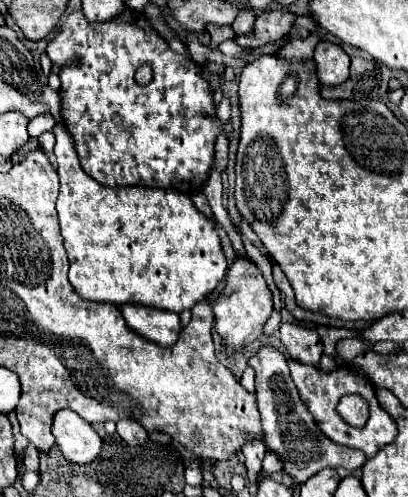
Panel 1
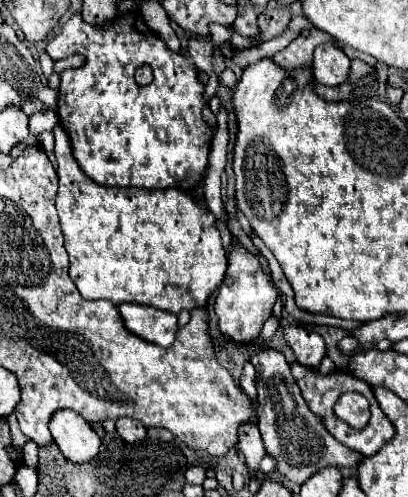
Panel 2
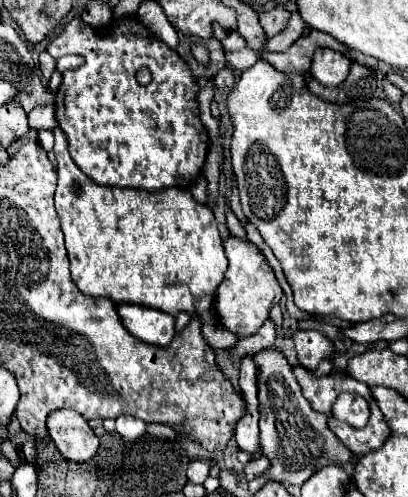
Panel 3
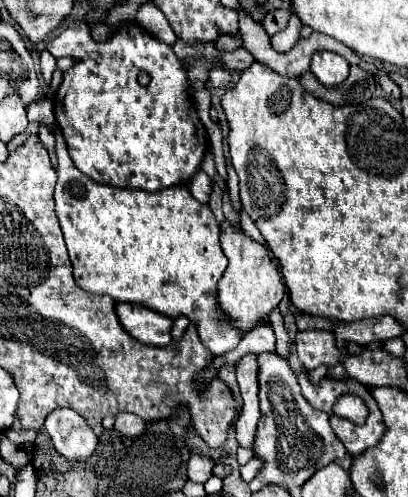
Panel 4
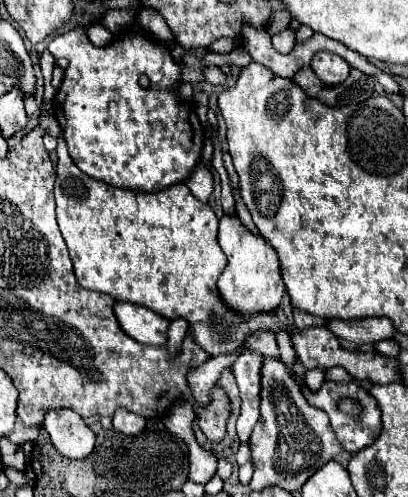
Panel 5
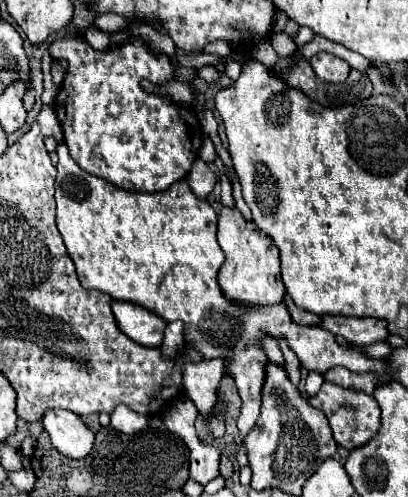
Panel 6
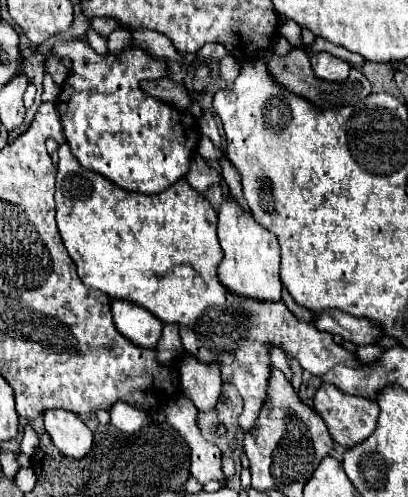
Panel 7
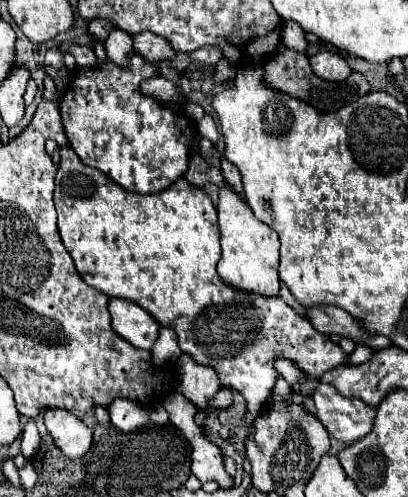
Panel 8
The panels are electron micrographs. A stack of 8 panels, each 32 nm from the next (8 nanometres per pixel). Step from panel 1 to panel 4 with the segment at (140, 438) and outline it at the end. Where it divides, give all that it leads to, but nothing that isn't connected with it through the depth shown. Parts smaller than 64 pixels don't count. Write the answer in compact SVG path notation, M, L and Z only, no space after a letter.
M118 412L116 418L114 418L114 428L122 434L122 436L128 436L128 438L136 438L144 432L146 428L146 422L140 418L140 416L134 416L134 414L128 414L128 412Z

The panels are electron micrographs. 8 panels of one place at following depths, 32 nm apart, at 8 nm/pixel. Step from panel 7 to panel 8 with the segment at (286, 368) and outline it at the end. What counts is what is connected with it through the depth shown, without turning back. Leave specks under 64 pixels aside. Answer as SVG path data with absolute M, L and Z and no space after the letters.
M276 360L276 368L278 372L284 376L284 380L288 382L288 386L294 386L296 382L298 384L304 384L306 382L306 374L300 372L294 364L290 364L288 360Z

